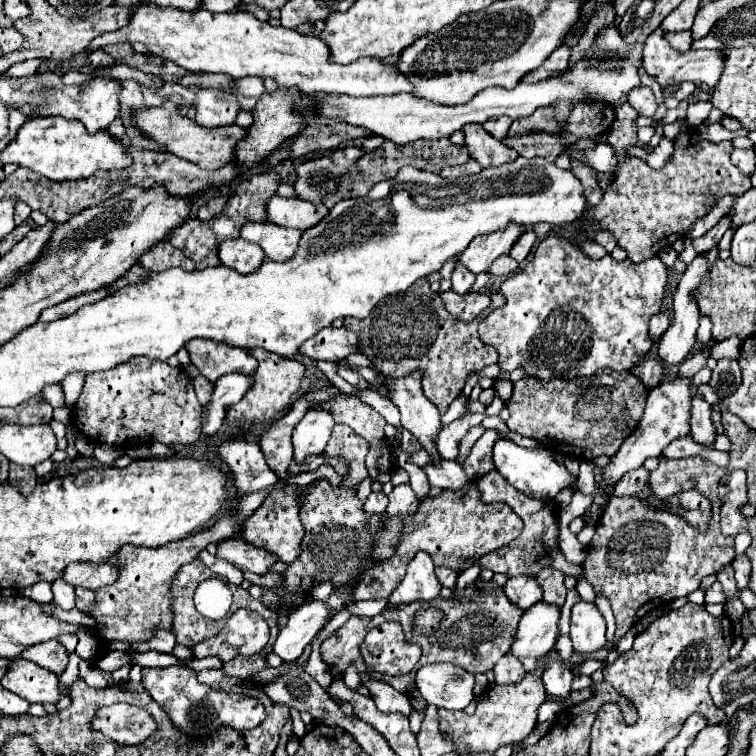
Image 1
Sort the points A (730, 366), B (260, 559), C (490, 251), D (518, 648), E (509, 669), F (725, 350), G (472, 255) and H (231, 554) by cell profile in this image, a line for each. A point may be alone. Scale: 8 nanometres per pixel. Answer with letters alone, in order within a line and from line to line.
A
B H
C G
D
E
F

